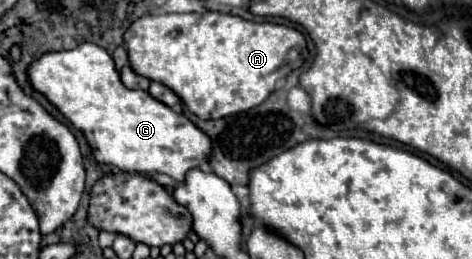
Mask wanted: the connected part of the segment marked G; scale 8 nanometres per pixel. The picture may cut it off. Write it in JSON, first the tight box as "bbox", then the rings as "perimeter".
{"bbox":[30,42,212,182],"perimeter":[[[86,42],[74,50],[48,52],[30,66],[30,82],[74,124],[74,128],[84,132],[98,162],[114,164],[124,172],[160,172],[172,176],[176,182],[184,182],[188,170],[200,168],[212,158],[212,140],[206,132],[202,132],[182,112],[152,98],[146,90],[128,90],[120,80],[112,56],[96,44]]]}

